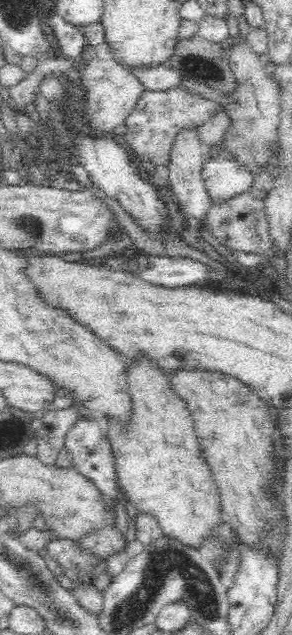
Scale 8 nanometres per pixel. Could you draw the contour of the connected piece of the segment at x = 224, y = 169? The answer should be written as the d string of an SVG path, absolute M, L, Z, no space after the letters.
M209 153L205 159L202 171L204 187L206 187L206 198L209 206L223 206L237 198L251 192L254 176L238 166L238 163L226 162L226 159L210 159Z

